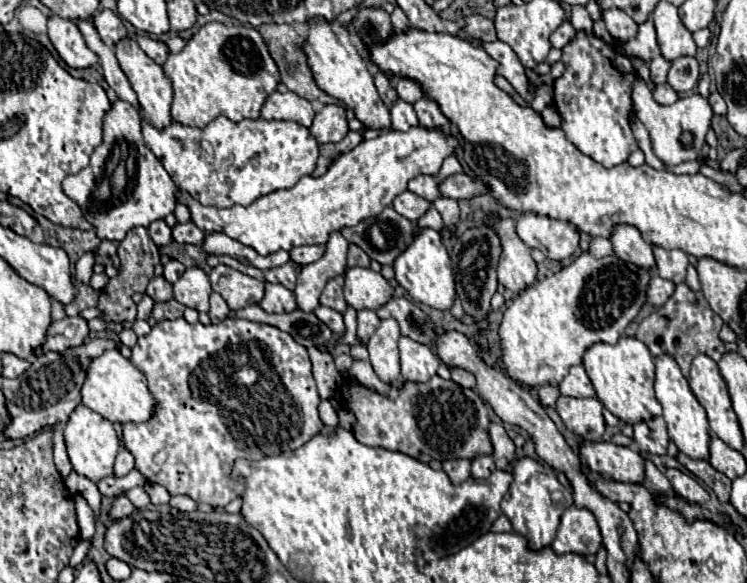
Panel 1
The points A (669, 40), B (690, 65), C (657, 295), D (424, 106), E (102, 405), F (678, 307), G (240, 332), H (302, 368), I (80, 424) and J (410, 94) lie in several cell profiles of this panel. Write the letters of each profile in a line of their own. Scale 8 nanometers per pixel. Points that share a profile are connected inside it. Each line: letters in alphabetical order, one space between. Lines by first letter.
A
B
C
D
E
F
G H
I
J

